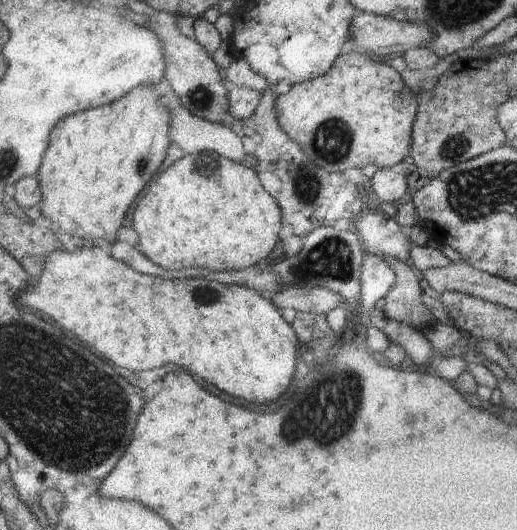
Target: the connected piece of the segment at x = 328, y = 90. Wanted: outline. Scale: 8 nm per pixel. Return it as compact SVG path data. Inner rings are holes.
M346 50L330 72L320 78L292 85L291 90L276 101L276 114L281 127L305 150L311 161L329 173L362 169L371 164L378 169L393 169L411 154L412 135L419 112L420 98L404 82L402 74L391 68L389 62L377 62L356 50Z

